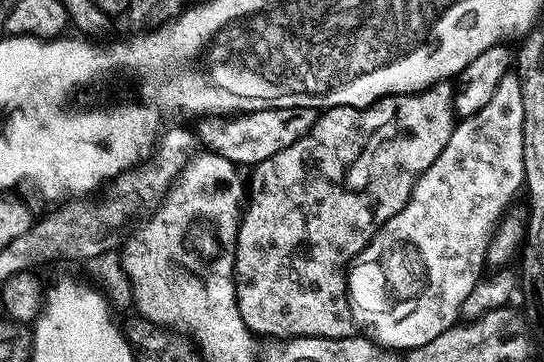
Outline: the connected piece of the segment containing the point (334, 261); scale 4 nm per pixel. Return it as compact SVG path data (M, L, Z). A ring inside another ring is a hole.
M438 81L417 93L394 93L381 97L378 101L364 107L360 105L335 105L324 110L314 120L313 128L303 135L291 147L283 147L271 159L263 159L258 165L252 166L250 177L247 177L247 204L243 209L241 229L237 232L237 248L235 250L235 280L237 282L237 306L245 326L265 339L286 339L291 337L331 337L350 338L355 333L353 312L349 309L349 294L347 292L347 270L351 262L358 256L361 240L369 229L369 224L376 217L382 217L382 222L388 223L399 212L413 193L413 184L426 167L434 161L451 139L455 124L453 111L454 86L449 81Z

